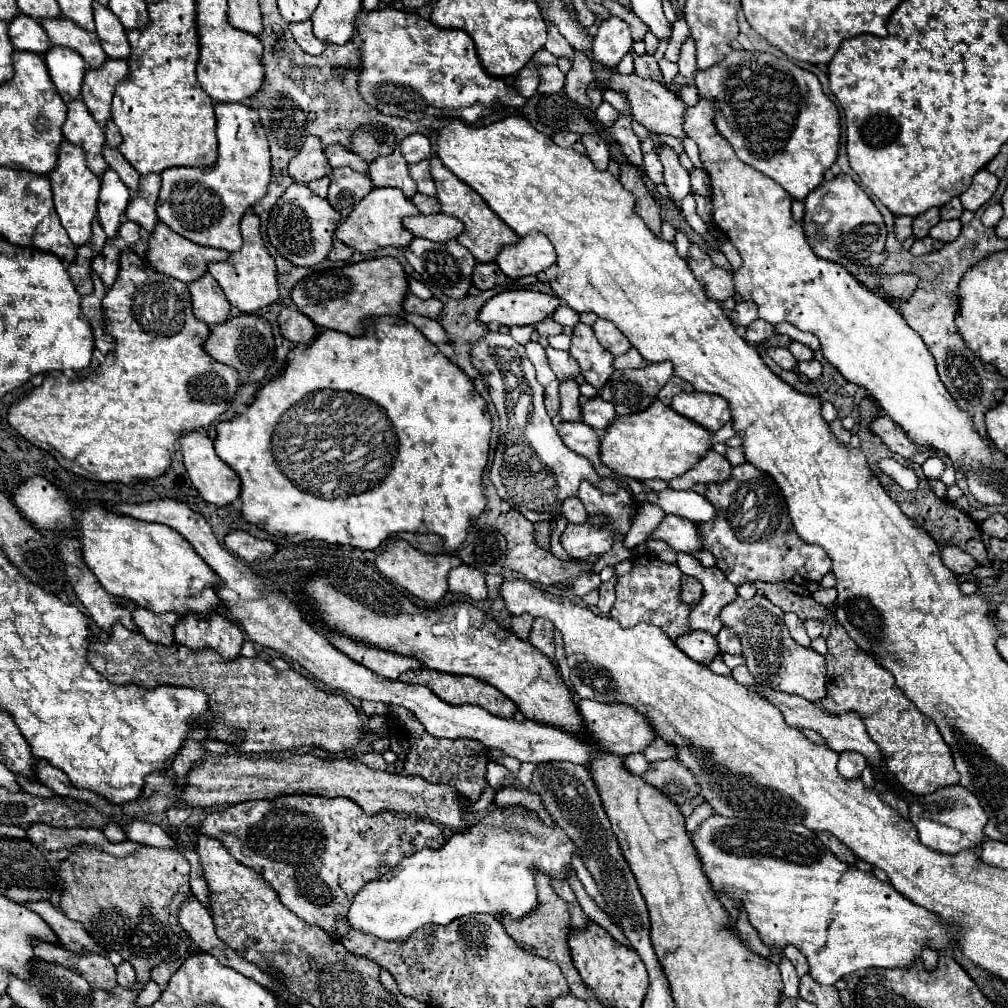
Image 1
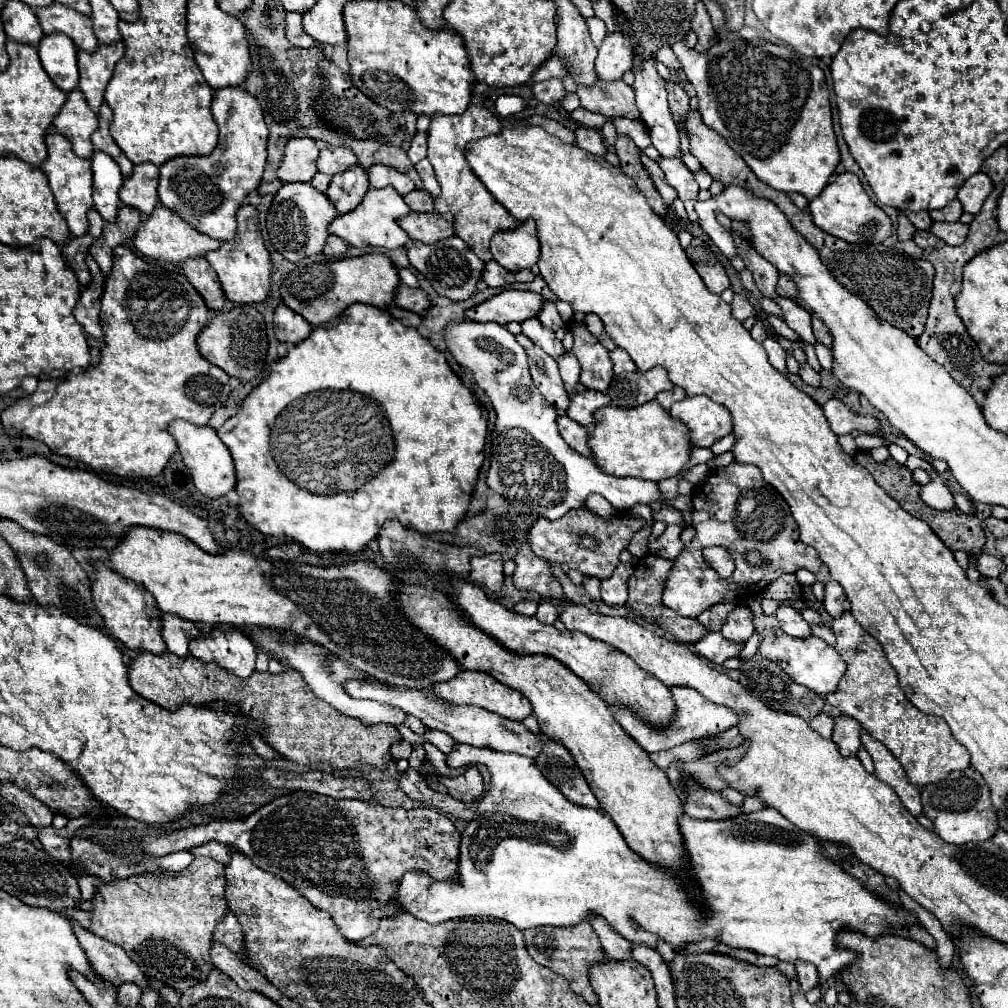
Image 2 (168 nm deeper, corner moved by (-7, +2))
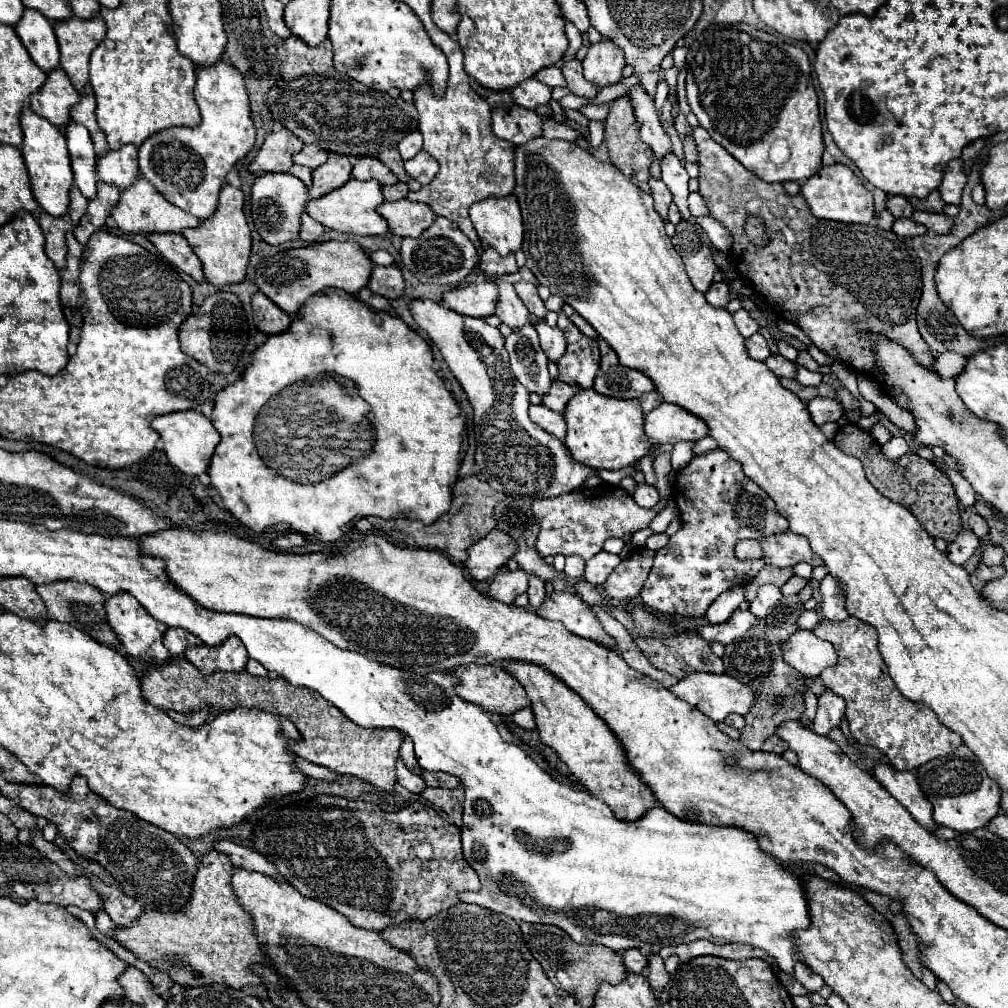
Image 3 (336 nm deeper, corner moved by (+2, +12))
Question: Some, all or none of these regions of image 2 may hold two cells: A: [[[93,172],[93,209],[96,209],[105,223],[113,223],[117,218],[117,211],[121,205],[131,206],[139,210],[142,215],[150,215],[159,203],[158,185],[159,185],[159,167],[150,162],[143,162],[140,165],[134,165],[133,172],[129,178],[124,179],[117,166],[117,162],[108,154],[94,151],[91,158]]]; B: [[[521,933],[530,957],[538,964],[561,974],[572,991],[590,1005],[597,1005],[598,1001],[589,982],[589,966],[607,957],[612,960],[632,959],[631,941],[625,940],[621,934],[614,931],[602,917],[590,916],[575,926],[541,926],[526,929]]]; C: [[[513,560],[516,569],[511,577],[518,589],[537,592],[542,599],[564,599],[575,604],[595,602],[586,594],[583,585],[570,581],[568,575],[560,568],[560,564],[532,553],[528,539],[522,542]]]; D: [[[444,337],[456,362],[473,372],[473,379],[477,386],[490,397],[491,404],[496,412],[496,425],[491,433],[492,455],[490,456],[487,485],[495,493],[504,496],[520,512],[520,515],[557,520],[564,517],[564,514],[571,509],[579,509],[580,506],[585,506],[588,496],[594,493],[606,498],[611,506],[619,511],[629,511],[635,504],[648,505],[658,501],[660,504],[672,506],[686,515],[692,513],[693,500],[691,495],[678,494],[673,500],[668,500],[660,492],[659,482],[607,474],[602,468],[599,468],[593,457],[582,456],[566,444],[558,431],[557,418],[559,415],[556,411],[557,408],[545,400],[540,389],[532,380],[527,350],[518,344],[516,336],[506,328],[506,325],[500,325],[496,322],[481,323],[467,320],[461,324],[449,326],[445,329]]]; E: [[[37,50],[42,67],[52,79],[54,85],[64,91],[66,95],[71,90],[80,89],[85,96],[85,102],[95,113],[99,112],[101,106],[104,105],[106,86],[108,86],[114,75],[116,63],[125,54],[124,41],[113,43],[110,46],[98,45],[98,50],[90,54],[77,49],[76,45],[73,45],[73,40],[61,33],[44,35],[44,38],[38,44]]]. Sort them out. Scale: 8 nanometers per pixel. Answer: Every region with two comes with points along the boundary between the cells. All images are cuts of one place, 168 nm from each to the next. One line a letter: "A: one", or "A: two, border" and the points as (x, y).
A: two, border (124, 179), (119, 189), (121, 204)
B: two, border (587, 920), (597, 936), (599, 945), (607, 956)
C: two, border (551, 562), (551, 573), (561, 585), (564, 598)
D: one
E: two, border (79, 50), (77, 53), (78, 88)

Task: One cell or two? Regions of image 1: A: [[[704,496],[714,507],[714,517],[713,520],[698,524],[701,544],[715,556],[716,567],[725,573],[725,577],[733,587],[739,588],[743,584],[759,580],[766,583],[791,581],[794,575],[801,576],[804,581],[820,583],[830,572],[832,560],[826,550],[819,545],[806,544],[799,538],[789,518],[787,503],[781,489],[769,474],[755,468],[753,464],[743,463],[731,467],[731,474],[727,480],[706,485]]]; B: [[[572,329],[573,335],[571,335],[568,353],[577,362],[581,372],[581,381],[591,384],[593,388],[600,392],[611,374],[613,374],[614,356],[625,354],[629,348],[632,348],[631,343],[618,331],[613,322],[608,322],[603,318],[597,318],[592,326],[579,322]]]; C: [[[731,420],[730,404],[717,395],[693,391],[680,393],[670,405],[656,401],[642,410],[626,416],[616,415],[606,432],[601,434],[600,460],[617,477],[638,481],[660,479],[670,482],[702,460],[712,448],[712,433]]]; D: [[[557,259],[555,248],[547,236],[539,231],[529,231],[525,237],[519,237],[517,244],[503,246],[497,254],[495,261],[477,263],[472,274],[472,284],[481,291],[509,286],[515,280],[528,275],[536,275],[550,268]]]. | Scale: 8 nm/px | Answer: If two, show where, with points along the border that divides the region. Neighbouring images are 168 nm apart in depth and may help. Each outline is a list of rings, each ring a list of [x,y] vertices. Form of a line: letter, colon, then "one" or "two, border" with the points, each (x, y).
A: one
B: two, border (592, 326), (593, 335), (598, 342), (614, 355)
C: two, border (670, 404), (670, 407), (678, 414), (698, 423), (711, 433)
D: two, border (494, 261), (507, 276), (514, 280)

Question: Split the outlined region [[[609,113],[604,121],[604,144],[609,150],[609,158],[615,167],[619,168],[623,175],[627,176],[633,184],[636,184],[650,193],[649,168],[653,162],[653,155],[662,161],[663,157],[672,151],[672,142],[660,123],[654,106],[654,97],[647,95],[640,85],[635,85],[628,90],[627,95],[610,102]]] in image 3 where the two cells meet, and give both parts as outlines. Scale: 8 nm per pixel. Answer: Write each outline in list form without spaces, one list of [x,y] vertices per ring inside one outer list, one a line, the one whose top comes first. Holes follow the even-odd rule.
[[[640,85],[629,89],[627,95],[632,102],[636,120],[639,122],[640,139],[648,144],[657,160],[662,161],[663,157],[672,151],[672,142],[655,111],[654,97],[648,96],[647,91],[644,91]]]
[[[628,95],[621,96],[617,100],[610,102],[609,113],[604,121],[605,135],[604,144],[607,145],[609,150],[609,158],[611,163],[615,167],[619,168],[623,175],[627,176],[633,184],[636,184],[644,190],[644,192],[650,193],[649,188],[649,168],[653,162],[653,151],[648,144],[644,143],[640,139],[640,127],[635,117],[634,108],[632,108],[632,102],[628,99]]]

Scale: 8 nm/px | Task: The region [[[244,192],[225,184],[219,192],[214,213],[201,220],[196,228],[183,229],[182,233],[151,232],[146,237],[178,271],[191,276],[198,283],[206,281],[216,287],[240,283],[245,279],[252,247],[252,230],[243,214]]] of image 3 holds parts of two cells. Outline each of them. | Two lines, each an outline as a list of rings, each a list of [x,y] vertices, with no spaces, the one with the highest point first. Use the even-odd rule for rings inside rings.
[[[225,184],[219,192],[218,205],[214,213],[201,220],[196,228],[183,229],[182,235],[199,258],[205,281],[216,287],[240,283],[245,279],[252,247],[252,230],[243,214],[244,192]]]
[[[151,232],[146,237],[179,272],[191,276],[198,283],[205,281],[201,262],[182,233]]]

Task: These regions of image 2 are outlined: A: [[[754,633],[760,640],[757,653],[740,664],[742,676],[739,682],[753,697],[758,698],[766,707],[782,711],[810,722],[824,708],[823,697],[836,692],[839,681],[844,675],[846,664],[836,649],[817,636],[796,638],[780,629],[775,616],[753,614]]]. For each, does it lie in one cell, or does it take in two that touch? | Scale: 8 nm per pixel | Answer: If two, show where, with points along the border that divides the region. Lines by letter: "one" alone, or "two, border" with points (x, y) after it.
A: two, border (757, 653), (773, 661), (794, 682), (805, 685), (822, 697)

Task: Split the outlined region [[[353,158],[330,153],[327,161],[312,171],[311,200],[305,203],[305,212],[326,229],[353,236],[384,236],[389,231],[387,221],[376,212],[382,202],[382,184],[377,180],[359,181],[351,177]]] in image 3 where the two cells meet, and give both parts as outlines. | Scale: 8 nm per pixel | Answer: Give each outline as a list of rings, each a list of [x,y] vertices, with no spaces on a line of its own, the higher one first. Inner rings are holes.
[[[330,153],[327,161],[312,171],[312,186],[308,189],[311,198],[330,194],[343,186],[351,177],[353,158]]]
[[[352,177],[330,194],[309,200],[305,203],[305,212],[326,229],[331,228],[333,231],[343,232],[351,237],[384,236],[390,232],[389,225],[376,212],[382,202],[384,202],[382,184],[379,184],[375,179],[359,181]]]

